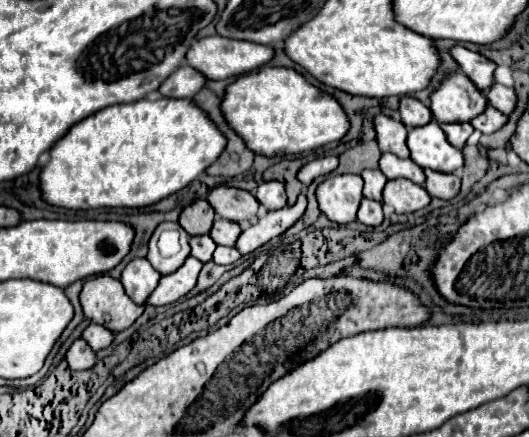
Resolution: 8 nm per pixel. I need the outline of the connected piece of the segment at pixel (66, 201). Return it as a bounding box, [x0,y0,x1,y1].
[40,96,226,210]

